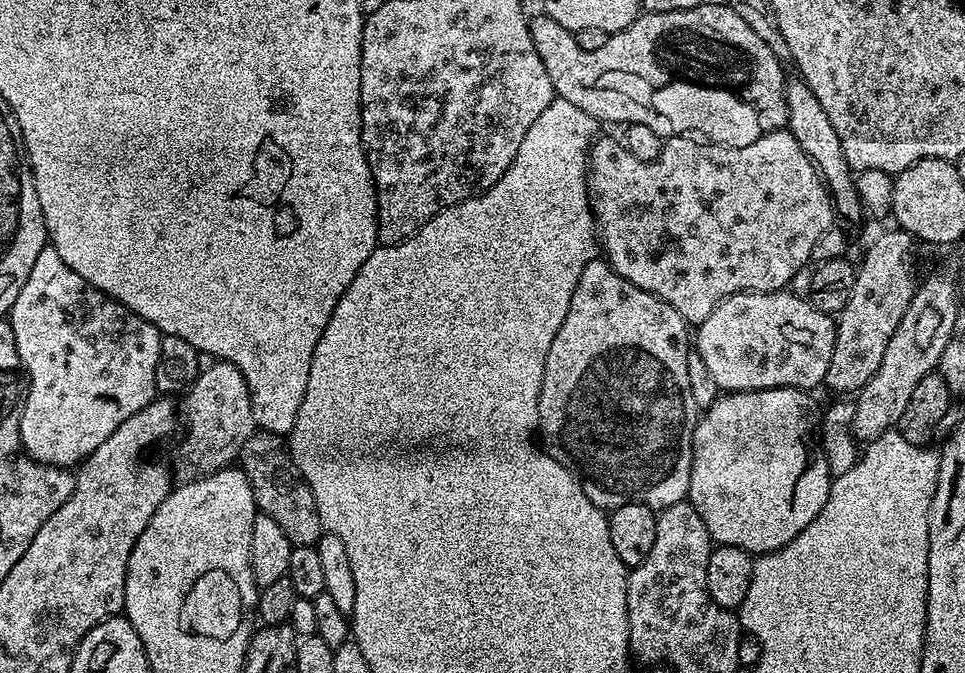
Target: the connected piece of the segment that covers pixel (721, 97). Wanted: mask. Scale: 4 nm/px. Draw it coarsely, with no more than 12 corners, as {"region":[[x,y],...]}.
{"region":[[727,3],[644,12],[598,50],[529,19],[598,122],[750,146],[786,73]]}

